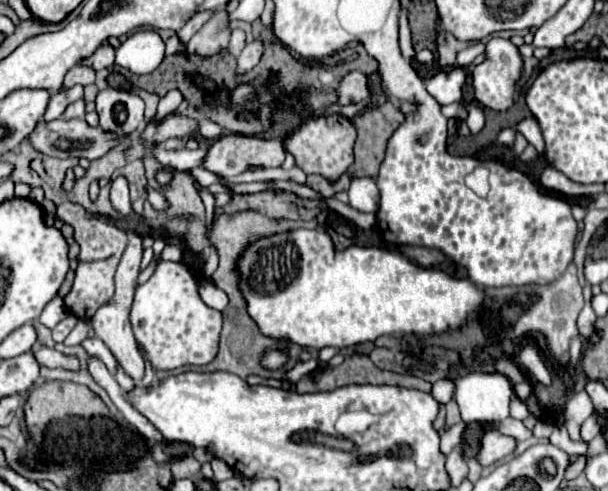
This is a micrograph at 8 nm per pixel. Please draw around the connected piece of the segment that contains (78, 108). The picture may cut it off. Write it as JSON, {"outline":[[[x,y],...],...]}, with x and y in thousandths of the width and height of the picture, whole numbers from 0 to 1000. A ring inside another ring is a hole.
{"outline":[[[132,202],[132,206],[118,210],[118,214],[112,214],[112,226],[105,230],[105,242],[122,242],[122,238],[135,242],[138,234],[141,234],[141,206]]]}

